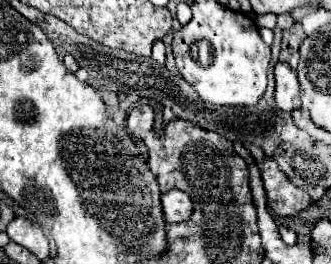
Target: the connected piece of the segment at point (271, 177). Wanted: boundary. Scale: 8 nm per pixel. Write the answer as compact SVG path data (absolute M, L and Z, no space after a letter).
M267 157L265 163L259 163L259 169L261 169L261 175L263 175L269 207L277 215L295 215L301 209L311 205L309 195L303 189L293 187L287 181L287 177L279 171L279 167L273 159Z

